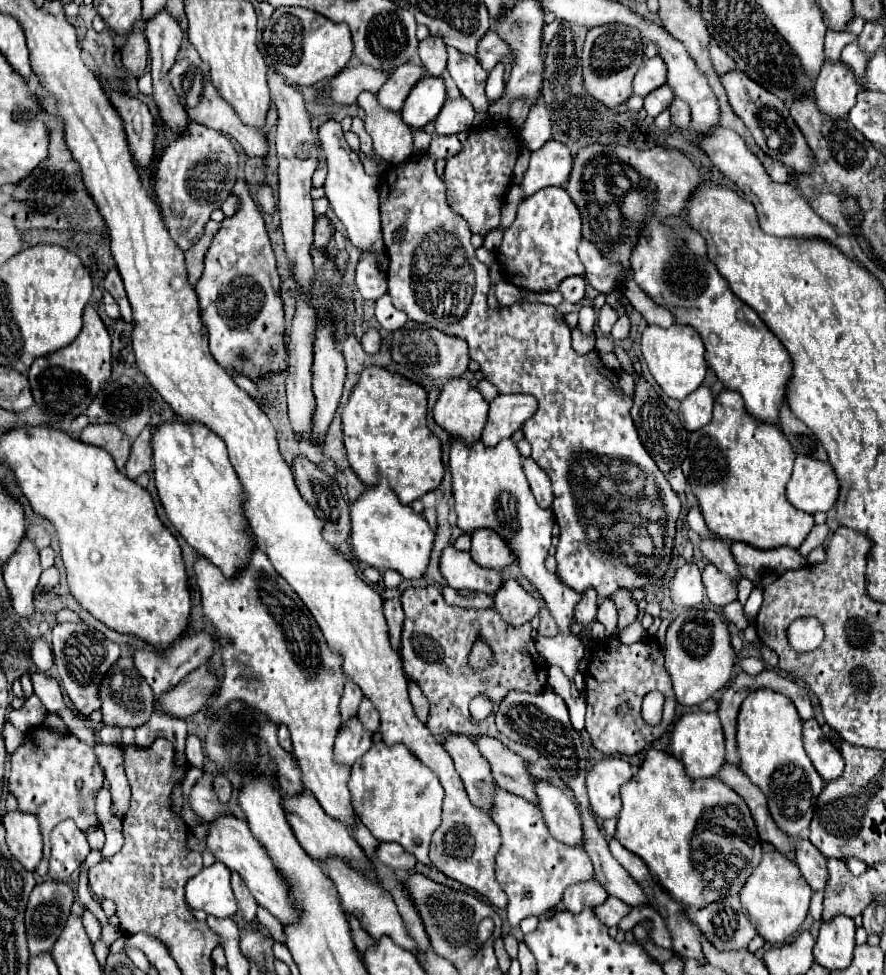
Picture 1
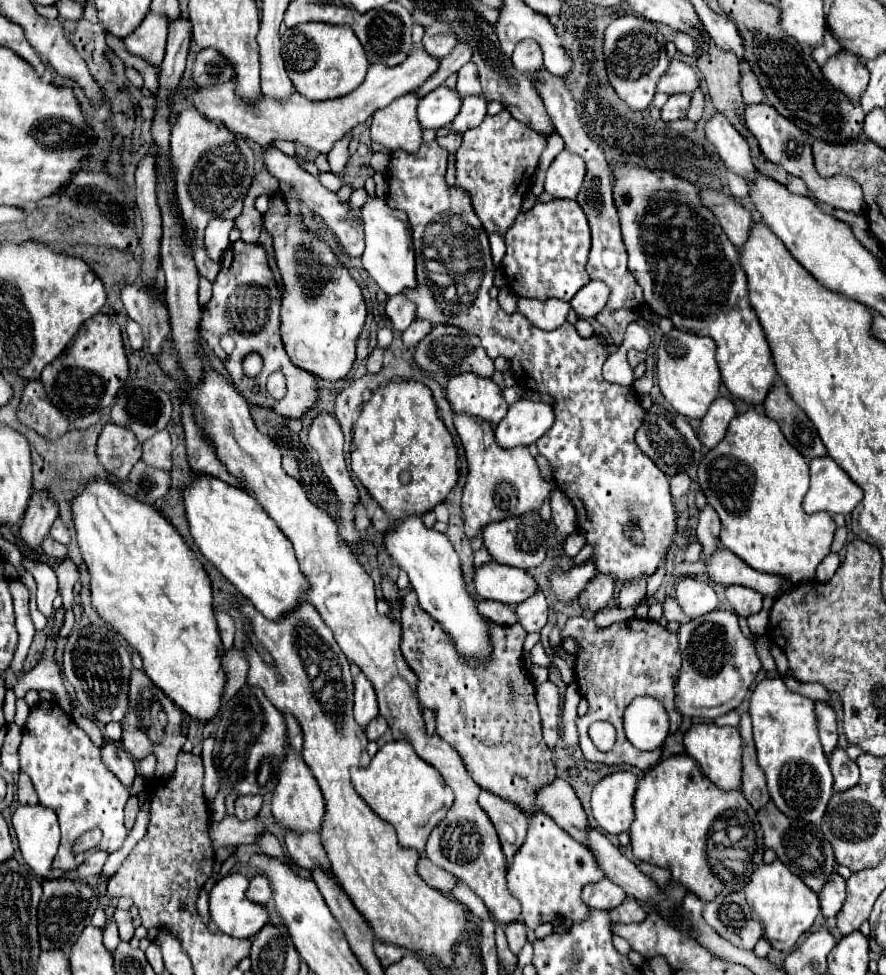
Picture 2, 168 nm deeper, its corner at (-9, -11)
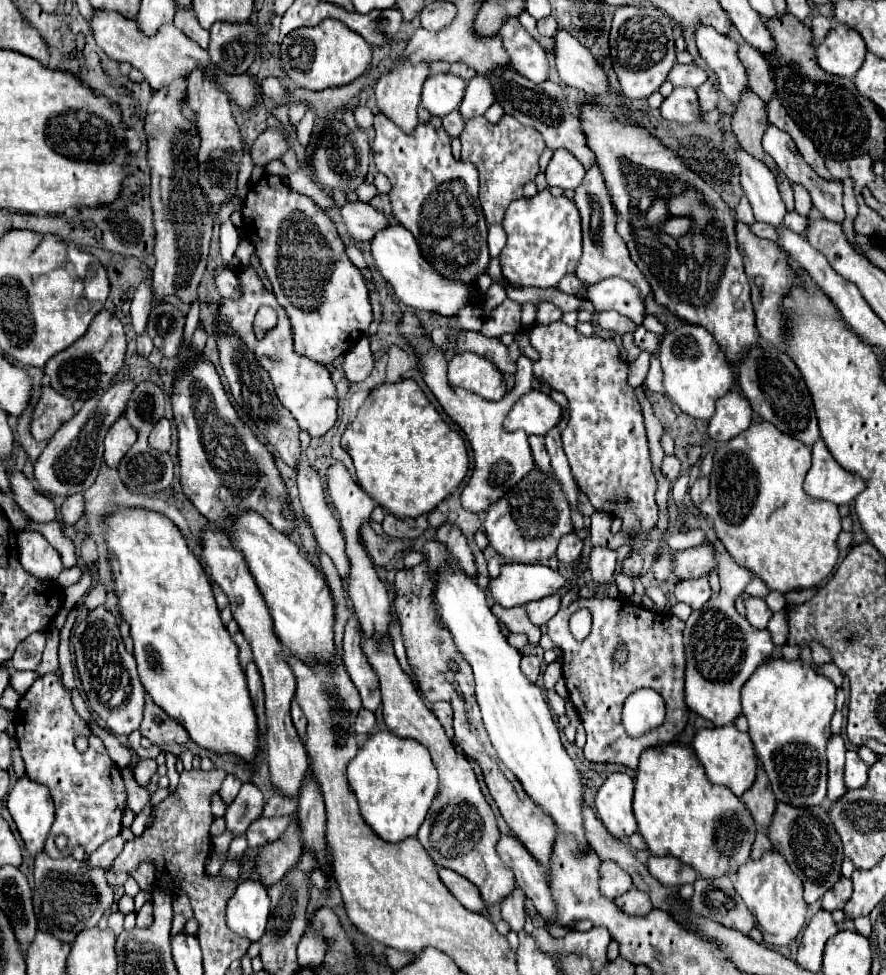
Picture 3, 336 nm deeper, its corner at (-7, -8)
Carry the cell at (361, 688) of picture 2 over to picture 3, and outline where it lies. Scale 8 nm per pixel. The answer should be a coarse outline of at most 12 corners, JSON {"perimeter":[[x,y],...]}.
{"perimeter":[[356,616],[346,624],[342,660],[362,696],[380,706],[378,678],[360,650]]}

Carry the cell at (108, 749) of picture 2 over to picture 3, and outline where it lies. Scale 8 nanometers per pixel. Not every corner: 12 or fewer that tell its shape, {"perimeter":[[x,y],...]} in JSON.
{"perimeter":[[120,768],[128,808],[136,814],[150,800],[150,794],[140,786],[132,770]]}

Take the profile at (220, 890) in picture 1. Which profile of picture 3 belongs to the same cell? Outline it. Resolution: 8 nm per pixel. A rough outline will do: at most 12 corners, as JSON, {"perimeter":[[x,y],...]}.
{"perimeter":[[240,882],[226,904],[226,924],[256,942],[264,934],[268,890]]}

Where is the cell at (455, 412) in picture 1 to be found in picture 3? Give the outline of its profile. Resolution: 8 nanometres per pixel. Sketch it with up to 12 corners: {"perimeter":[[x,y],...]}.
{"perimeter":[[470,352],[450,360],[448,382],[486,400],[506,394],[502,372]]}

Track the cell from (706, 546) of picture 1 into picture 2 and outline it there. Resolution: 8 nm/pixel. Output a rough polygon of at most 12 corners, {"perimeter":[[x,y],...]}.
{"perimeter":[[712,505],[698,513],[696,537],[706,559],[718,549],[718,513]]}

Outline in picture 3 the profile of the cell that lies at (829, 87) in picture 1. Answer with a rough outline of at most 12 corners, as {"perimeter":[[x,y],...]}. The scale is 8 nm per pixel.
{"perimeter":[[834,24],[816,48],[824,72],[854,76],[866,44],[856,30]]}

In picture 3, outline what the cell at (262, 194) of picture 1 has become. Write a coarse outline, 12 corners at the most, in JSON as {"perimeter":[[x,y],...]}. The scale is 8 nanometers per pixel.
{"perimeter":[[286,176],[244,200],[294,352],[336,362],[372,322],[334,222]]}

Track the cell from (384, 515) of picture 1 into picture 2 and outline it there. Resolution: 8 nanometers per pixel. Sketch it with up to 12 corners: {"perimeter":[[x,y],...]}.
{"perimeter":[[406,517],[384,533],[424,609],[476,667],[488,619],[450,539]]}

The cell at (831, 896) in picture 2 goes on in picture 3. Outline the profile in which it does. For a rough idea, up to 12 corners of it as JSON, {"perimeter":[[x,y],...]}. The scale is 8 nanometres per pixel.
{"perimeter":[[842,878],[822,896],[828,912],[846,904],[852,894],[852,880]]}

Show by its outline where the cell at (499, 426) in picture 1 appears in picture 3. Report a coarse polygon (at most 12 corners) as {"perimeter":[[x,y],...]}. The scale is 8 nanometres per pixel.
{"perimeter":[[542,390],[522,396],[504,430],[544,436],[562,408]]}

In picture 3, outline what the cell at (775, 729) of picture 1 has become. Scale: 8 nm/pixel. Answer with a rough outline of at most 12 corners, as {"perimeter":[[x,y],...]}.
{"perimeter":[[770,660],[742,688],[776,800],[826,798],[836,686]]}

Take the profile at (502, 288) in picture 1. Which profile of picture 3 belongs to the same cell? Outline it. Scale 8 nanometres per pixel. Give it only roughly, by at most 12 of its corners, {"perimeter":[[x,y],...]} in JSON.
{"perimeter":[[538,302],[536,322],[558,322],[562,312],[552,302]]}

